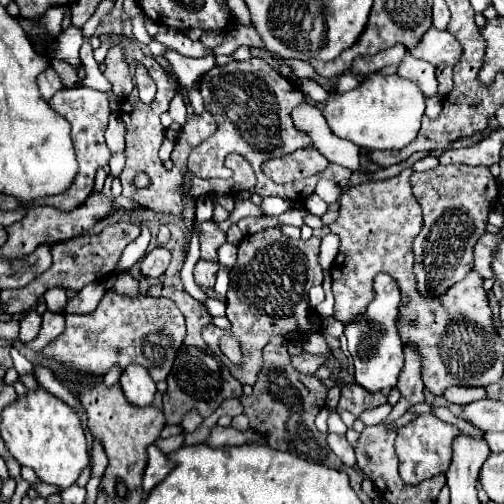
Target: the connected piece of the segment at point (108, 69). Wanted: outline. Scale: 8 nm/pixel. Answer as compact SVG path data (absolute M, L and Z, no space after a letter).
M115 46L109 48L109 52L107 52L105 60L103 60L103 68L105 68L103 70L105 78L113 86L113 92L119 97L127 97L132 92L134 84L129 68L127 68L127 62L123 60L123 52L121 52L119 46L117 48Z

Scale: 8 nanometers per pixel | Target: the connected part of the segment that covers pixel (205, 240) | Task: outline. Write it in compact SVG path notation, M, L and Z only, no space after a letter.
M211 220L199 226L201 232L201 260L217 262L217 250L225 242L225 232L221 232Z

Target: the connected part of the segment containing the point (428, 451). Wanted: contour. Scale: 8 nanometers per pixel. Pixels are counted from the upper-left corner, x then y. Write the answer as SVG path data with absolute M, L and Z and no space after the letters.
M421 414L407 426L397 430L395 454L399 458L399 474L407 484L419 484L431 476L445 474L451 466L451 448L459 436L459 428L453 424L443 424L433 414Z

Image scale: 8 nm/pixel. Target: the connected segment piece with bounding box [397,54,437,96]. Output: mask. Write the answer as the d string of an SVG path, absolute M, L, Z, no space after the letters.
M407 54L403 58L403 62L397 66L397 76L417 84L424 95L431 96L431 94L437 94L435 66L425 62L425 60L417 60L417 58Z

